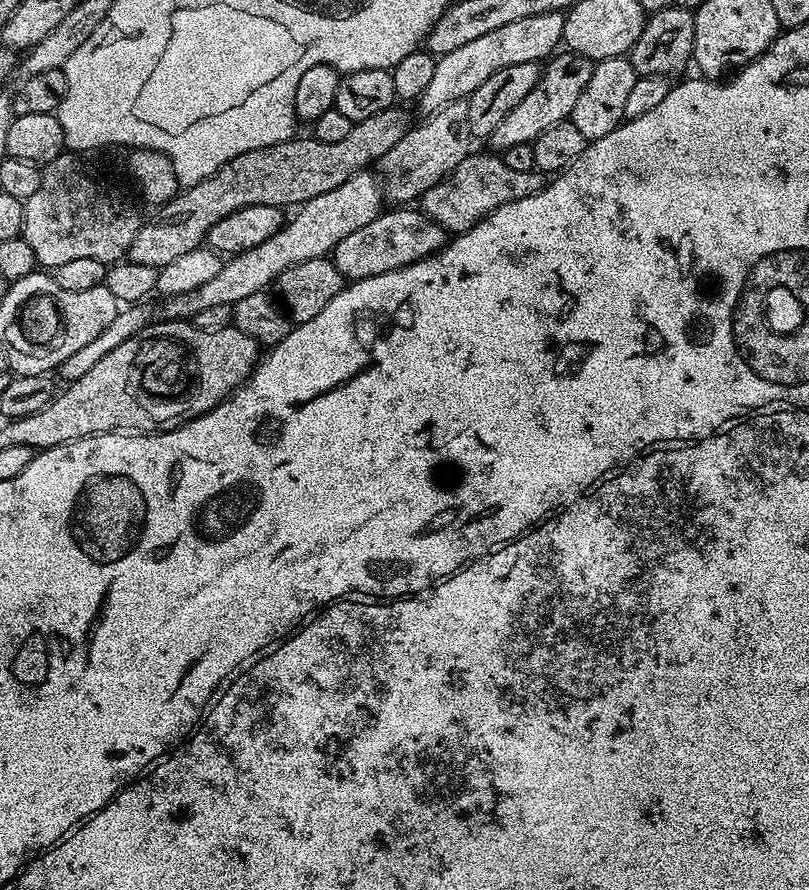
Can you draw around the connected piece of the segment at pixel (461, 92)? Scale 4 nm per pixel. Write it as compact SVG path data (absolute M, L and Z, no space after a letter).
M543 12L518 18L518 22L509 22L507 26L498 26L498 30L490 30L490 34L482 34L482 38L474 38L474 42L466 42L466 46L458 46L458 50L450 50L450 54L437 59L434 79L420 96L418 107L421 113L431 114L451 103L467 101L490 74L498 74L498 70L506 70L506 66L518 66L518 62L540 64L547 61L561 47L563 39L562 12Z

